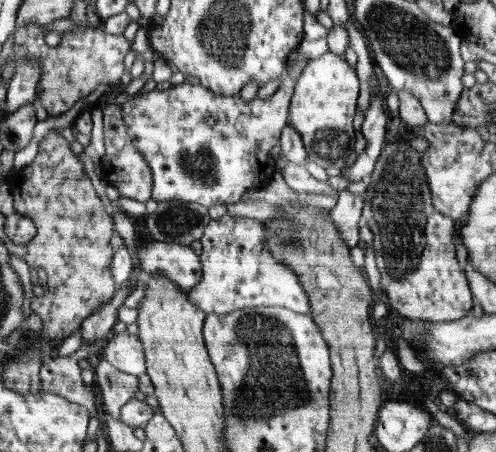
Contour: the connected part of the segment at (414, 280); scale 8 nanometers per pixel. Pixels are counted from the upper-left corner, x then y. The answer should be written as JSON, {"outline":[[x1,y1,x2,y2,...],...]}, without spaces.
{"outline":[[398,135,394,144,385,144,383,147,381,158,366,180,368,186,362,208,362,221,368,224,374,236,373,248,376,267,381,274,383,299,388,307,394,308,406,319,428,322,460,320,471,314,474,300,468,288,469,282,466,282,466,276,460,272,460,264,456,260,454,219,440,214,435,204,432,204,431,187,428,186,421,154,414,152,403,138,406,136]]}

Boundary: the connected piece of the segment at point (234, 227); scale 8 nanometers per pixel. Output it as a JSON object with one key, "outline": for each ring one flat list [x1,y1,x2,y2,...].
{"outline":[[226,213,212,219,200,238,203,274,198,288,188,292,190,301,208,314,225,315,248,307,284,307,300,314,311,314,311,300,304,294,298,274,268,252,264,235,266,226,254,218]]}

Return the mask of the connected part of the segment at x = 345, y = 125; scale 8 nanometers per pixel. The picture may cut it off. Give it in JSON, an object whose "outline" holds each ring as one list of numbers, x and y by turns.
{"outline":[[326,52,320,58,308,61,292,94,288,121,302,136,307,157,319,166,326,168,335,165,343,168,355,158,356,132,352,128,352,122,358,98,360,98,360,82,356,70,350,68,344,56]]}

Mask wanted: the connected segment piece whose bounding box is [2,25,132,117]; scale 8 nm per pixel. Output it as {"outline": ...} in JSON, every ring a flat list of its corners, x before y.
{"outline":[[29,25,15,30,15,56,10,64,4,66,2,81,7,84,15,74,15,63,22,56,39,56,43,67,43,76,40,80,36,99,46,110,48,116,57,117,70,110,80,98,90,96,101,84,114,85,121,80,126,72,124,58,130,52,130,42,123,34,119,36,107,34,104,30,88,28,84,32,60,32,62,41,56,48,45,42,46,33,41,25]]}

